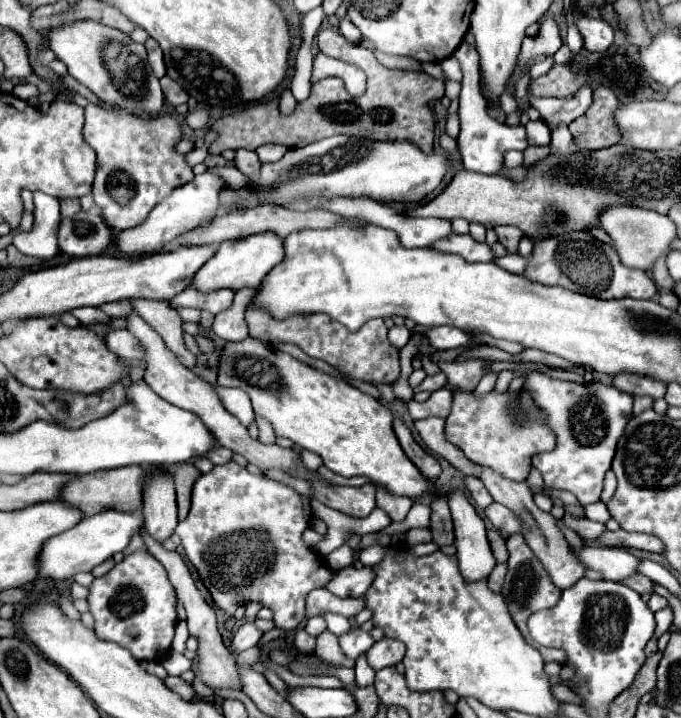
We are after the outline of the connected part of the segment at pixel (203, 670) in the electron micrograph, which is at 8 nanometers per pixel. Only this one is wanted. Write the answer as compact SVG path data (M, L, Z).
M141 529L141 537L149 549L149 553L165 567L171 585L175 587L177 597L183 601L185 611L187 611L187 625L189 625L189 633L195 635L195 639L199 641L199 649L197 649L197 669L199 669L199 679L211 687L211 689L233 689L233 691L241 691L241 681L237 677L237 665L235 665L235 657L227 651L227 647L223 645L221 633L217 629L217 617L213 607L203 599L203 595L199 593L199 589L195 587L195 581L191 577L191 571L187 567L187 563L183 561L183 557L175 551L167 551L161 543L153 541L145 529Z

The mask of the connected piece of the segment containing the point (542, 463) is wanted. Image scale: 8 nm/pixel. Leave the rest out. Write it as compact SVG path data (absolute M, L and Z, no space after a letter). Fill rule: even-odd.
M527 373L527 383L525 389L533 395L535 403L545 409L549 427L557 435L557 447L549 453L539 453L533 457L533 467L543 475L543 481L547 487L553 489L565 489L571 491L581 505L589 505L601 499L603 491L603 479L605 471L611 469L611 461L615 457L615 447L619 437L623 435L623 429L631 417L631 405L633 397L629 393L623 393L615 389L613 385L603 385L603 383L589 383L589 385L579 385L579 383L567 383L559 379L551 379L541 373Z

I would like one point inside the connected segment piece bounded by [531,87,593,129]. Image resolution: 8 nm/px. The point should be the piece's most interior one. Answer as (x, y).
(555, 111)

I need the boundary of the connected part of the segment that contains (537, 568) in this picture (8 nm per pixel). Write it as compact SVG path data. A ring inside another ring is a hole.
M511 535L507 539L507 551L509 551L509 571L507 571L507 579L505 579L505 585L503 585L503 597L509 605L509 613L515 621L515 625L519 627L521 635L525 637L525 641L533 641L529 637L529 631L527 631L527 619L529 615L533 615L535 611L541 611L541 609L549 609L553 607L557 601L559 601L559 595L561 591L551 583L549 575L545 573L545 569L541 567L541 561L533 555L533 551L529 549L529 545L525 543L525 539L521 535Z

